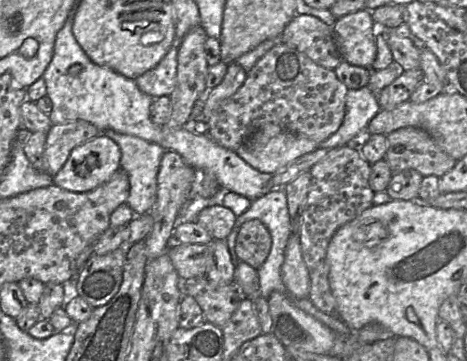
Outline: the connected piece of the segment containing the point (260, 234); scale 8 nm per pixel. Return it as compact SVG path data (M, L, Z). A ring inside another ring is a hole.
M248 220L241 225L235 244L239 262L258 269L267 259L271 246L271 234L260 220Z

